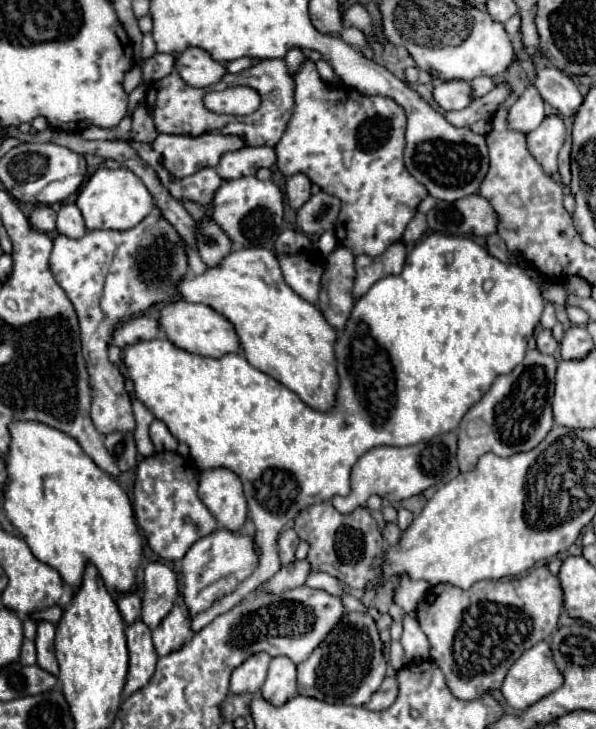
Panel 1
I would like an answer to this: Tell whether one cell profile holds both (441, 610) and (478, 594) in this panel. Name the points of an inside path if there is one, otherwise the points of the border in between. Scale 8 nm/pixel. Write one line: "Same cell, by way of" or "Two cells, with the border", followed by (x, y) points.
Same cell, by way of (464, 596)

